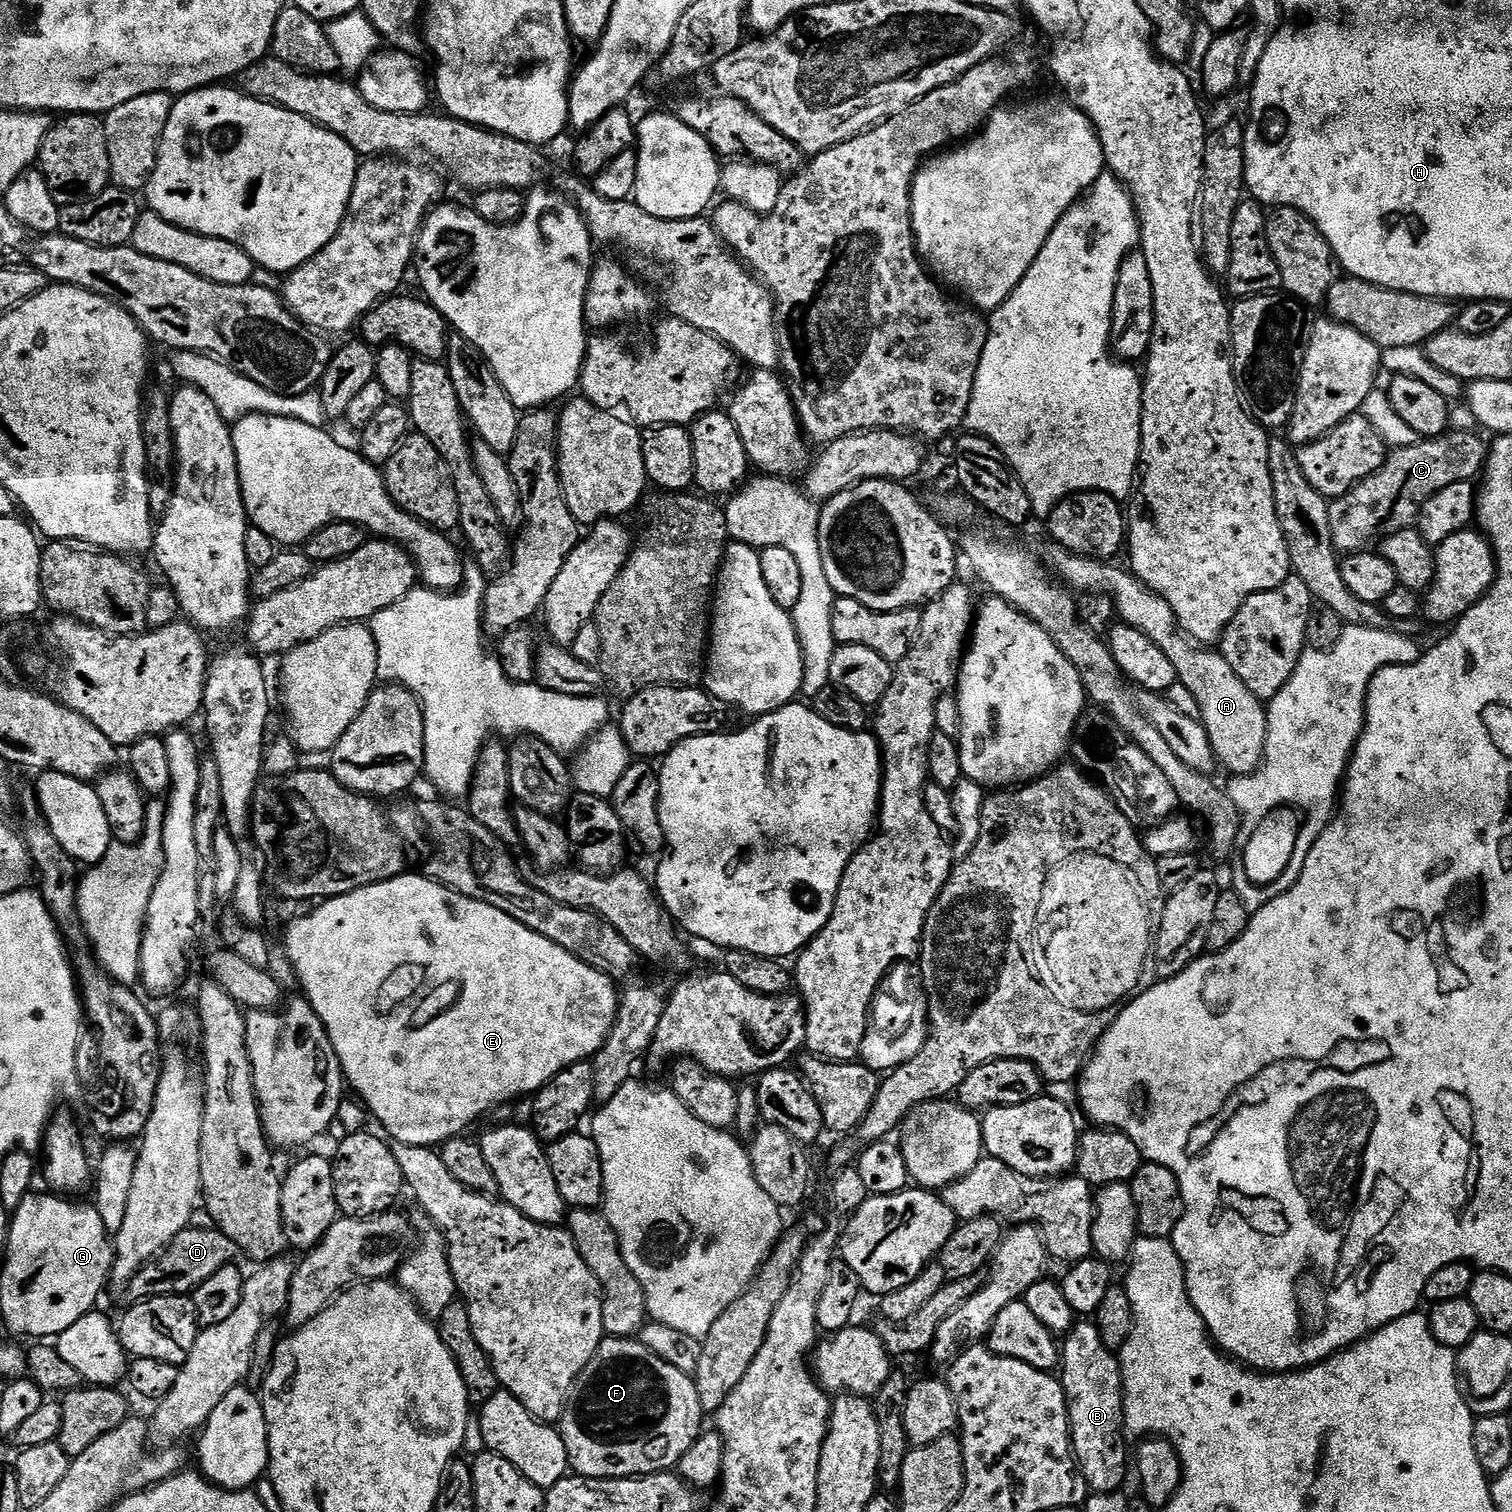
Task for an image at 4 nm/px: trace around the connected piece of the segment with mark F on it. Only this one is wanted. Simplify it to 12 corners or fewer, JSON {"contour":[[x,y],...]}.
{"contour":[[639,1339],[601,1342],[558,1421],[575,1475],[667,1472],[706,1414]]}

